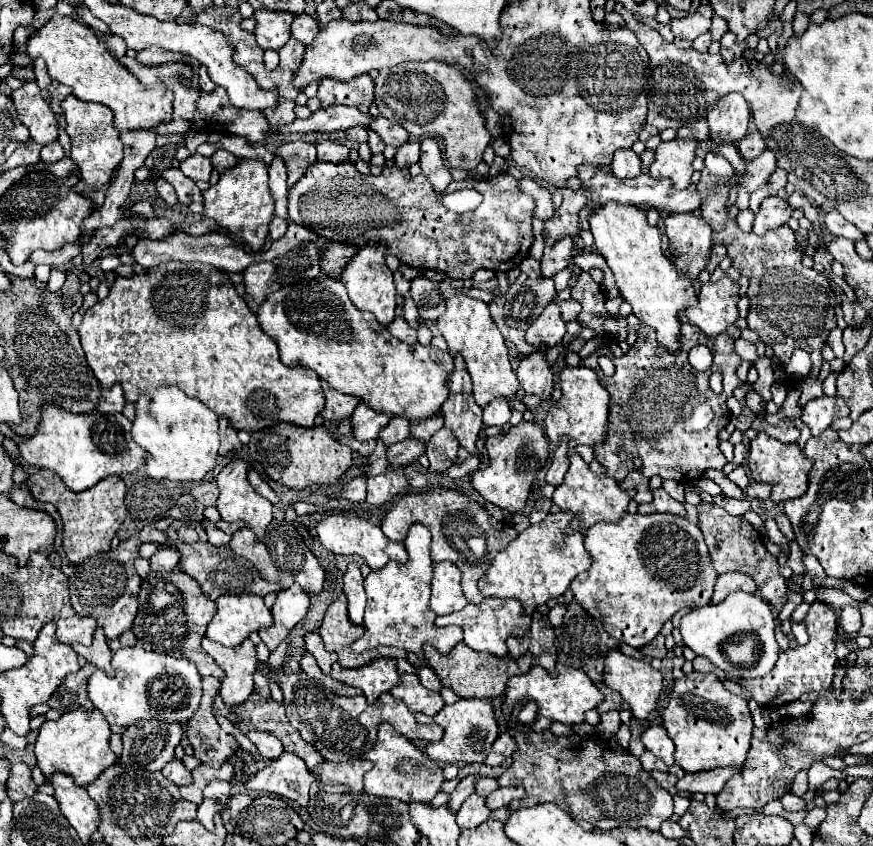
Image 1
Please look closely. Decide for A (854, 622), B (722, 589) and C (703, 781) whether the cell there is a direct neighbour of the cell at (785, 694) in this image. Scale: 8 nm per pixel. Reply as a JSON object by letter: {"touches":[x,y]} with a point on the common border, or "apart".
{"A":{"touches":[836,619]},"B":"apart","C":"apart"}

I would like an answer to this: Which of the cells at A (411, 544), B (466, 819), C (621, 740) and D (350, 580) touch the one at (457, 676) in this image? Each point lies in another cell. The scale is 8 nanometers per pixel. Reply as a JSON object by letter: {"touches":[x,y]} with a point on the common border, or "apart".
{"A":{"touches":[437,648]},"B":"apart","C":"apart","D":"apart"}

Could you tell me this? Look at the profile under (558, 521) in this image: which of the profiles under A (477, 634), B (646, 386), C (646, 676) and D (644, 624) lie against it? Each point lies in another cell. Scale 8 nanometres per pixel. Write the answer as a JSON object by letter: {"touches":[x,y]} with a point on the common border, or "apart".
{"A":{"touches":[511,597]},"B":"apart","C":"apart","D":{"touches":[588,567]}}

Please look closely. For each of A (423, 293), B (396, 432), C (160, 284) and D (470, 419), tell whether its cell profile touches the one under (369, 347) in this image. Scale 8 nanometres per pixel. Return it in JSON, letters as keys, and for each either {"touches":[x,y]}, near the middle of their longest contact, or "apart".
{"A":"apart","B":{"touches":[402,416]},"C":{"touches":[275,342]},"D":{"touches":[447,383]}}

